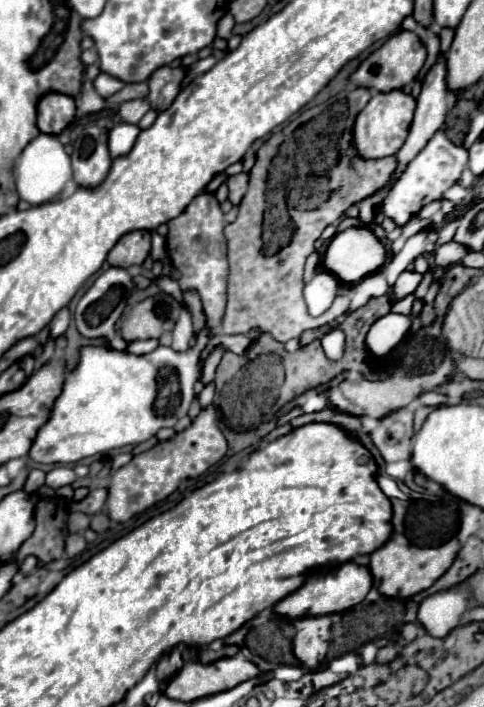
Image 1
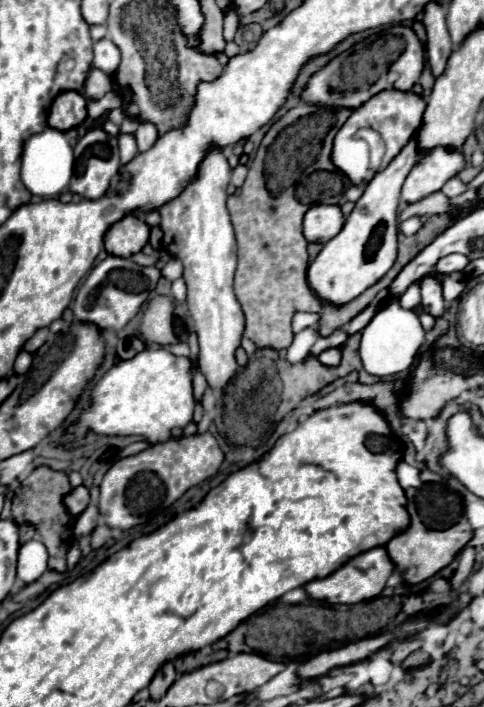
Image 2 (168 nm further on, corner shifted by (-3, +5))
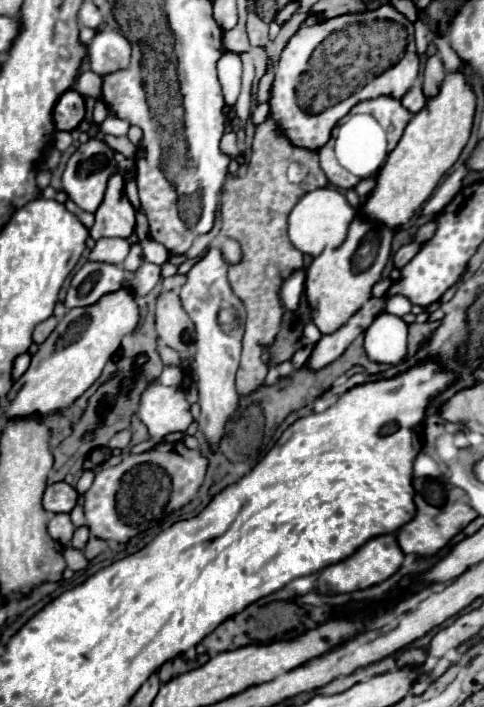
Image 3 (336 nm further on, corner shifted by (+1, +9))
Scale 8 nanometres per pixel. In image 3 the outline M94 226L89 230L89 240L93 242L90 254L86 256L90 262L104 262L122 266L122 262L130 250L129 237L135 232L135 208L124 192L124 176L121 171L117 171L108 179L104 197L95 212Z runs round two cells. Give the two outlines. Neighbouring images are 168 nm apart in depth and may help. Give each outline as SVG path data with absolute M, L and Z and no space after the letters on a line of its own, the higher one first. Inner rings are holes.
M120 170L108 179L95 216L94 226L89 230L89 240L92 242L103 237L129 239L135 232L135 208L124 192L124 176Z
M107 237L94 241L93 246L90 254L86 256L88 261L115 264L120 267L131 248L129 239Z

